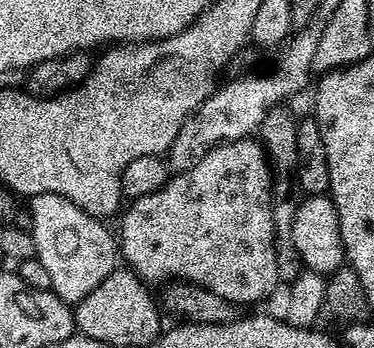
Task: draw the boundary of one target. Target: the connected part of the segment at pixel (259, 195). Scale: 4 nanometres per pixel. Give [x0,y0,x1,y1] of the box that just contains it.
[119,138,279,305]

